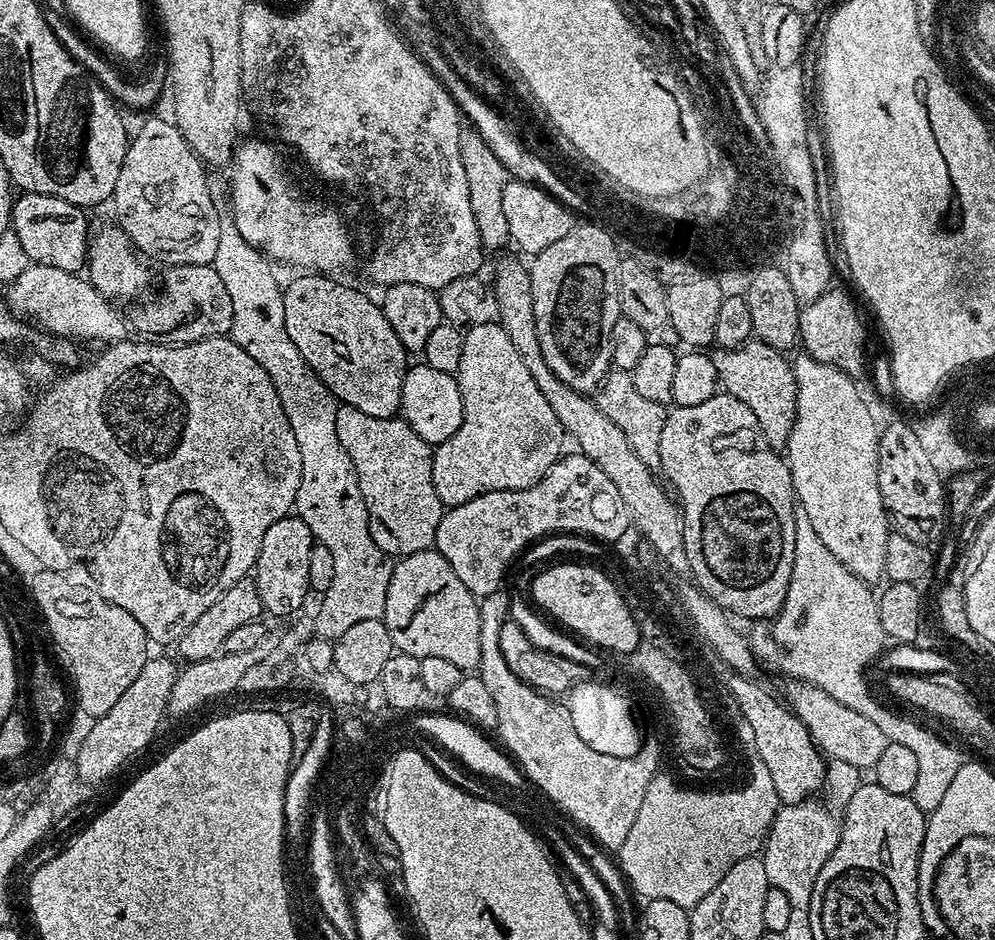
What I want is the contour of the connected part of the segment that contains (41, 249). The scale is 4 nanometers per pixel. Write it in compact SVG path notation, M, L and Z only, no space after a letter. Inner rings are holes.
M25 192L13 199L10 230L22 242L22 250L31 263L79 273L88 263L88 215L85 209L62 198Z

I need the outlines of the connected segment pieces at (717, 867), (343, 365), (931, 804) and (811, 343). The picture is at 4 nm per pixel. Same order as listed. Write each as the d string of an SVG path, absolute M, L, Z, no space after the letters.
M762 763L753 764L752 777L741 788L732 788L729 792L695 792L692 788L679 788L676 785L679 783L668 774L658 774L650 782L650 786L646 786L646 798L642 798L642 806L638 809L638 818L634 818L634 826L630 826L630 834L626 834L626 842L622 842L622 846L618 849L619 868L630 885L631 891L637 897L644 896L645 901L675 902L677 906L690 910L695 904L702 902L702 898L706 898L706 894L710 894L710 890L714 890L714 886L718 886L718 882L722 882L726 870L730 870L730 866L734 866L734 862L742 862L742 858L757 855L763 849L764 841L768 838L768 828L774 822L776 811L782 807L782 801L778 790L774 790L774 778L770 778L770 770L766 770L766 766Z
M296 274L296 277L289 284L285 283L283 285L284 305L286 306L286 334L290 334L294 346L298 346L298 354L302 354L302 358L306 358L306 362L318 374L318 378L322 378L322 382L331 390L332 395L336 397L341 405L354 410L362 410L362 414L370 414L370 418L396 416L400 412L402 382L410 367L409 353L404 351L402 342L398 342L398 334L394 334L390 322L386 322L386 314L380 308L379 303L375 299L372 301L370 297L363 296L358 289L351 288L348 284L339 284L338 281L339 279L319 274Z
M796 526L794 530L794 538L799 538L804 542L808 540L808 544L800 544L800 542L794 542L794 570L790 574L790 586L786 590L786 598L784 599L784 607L781 608L780 613L777 614L774 619L769 618L766 620L755 621L751 625L752 632L750 631L750 643L752 646L752 654L756 657L757 661L761 665L764 664L768 668L773 668L776 672L781 672L784 676L792 676L793 681L803 682L806 684L813 684L818 686L822 690L826 690L826 694L830 694L830 698L838 698L838 702L842 702L842 706L850 706L850 710L858 710L858 714L866 714L866 718L870 718L870 722L874 722L877 726L882 729L882 734L886 734L886 738L889 742L897 744L898 746L906 746L912 753L916 756L918 761L918 783L915 784L914 790L912 791L911 798L919 808L925 812L925 814L931 814L933 810L937 808L940 803L942 803L942 798L946 795L946 790L950 787L950 782L954 782L954 774L958 774L958 770L966 763L966 756L963 756L958 749L952 744L947 744L940 736L935 736L928 728L923 728L920 724L915 724L912 720L907 720L904 716L899 716L896 712L891 712L888 708L883 708L874 697L868 693L868 680L864 677L864 671L868 668L868 663L870 665L877 659L886 648L886 637L884 631L882 630L882 622L878 618L878 600L872 592L867 583L863 580L859 580L855 574L850 570L846 570L846 566L842 566L842 562L838 562L838 558L834 558L834 554L830 554L830 550L826 550L825 543L814 544L814 536L810 536L810 530L808 528L802 528L802 526Z
M839 286L829 288L826 294L822 294L822 298L801 307L799 343L803 351L818 362L836 367L853 378L859 377L864 363L865 368L869 363L868 332L860 321L860 312L856 309L855 302Z

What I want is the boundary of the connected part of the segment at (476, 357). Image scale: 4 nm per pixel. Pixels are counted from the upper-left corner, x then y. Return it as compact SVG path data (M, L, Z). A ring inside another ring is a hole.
M498 322L473 324L464 332L462 362L458 362L458 370L454 375L460 387L464 409L462 410L462 426L458 426L458 430L454 430L454 434L450 438L446 438L446 442L435 445L432 453L434 490L438 490L438 498L440 501L448 508L453 508L462 502L470 502L470 498L478 498L482 494L493 492L494 490L510 490L511 488L534 486L534 482L542 479L546 474L546 470L550 470L550 466L554 466L554 462L560 459L562 453L565 451L564 440L566 441L566 433L562 425L559 424L557 415L551 410L549 403L546 402L545 398L542 398L542 393L538 390L533 376L526 370L525 363L522 362L517 347L510 342L509 335L506 334L506 330Z

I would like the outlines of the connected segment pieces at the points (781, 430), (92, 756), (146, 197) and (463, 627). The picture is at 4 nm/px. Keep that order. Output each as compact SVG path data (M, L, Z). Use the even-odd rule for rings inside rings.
M753 338L737 348L716 348L711 358L714 370L718 370L720 388L754 410L758 426L762 426L764 437L773 446L787 445L795 425L797 402L797 384L789 357Z
M153 655L146 662L146 666L142 666L142 674L138 674L138 678L134 678L134 682L130 682L126 694L122 694L122 698L118 698L118 702L114 702L114 706L110 706L110 710L106 710L106 714L97 716L97 726L88 736L87 744L84 744L83 751L80 753L80 770L85 776L96 779L97 777L109 776L115 777L120 767L131 758L135 752L140 752L152 739L156 736L156 731L160 728L160 719L166 716L168 709L168 698L170 690L174 688L178 664L175 659L167 660L164 656Z
M156 116L146 121L137 132L135 129L122 162L122 170L118 170L118 182L114 186L110 204L116 207L115 223L145 257L153 256L161 260L164 266L211 264L218 250L222 213L216 209L216 200L212 197L212 188L208 185L208 176L204 171L204 161L194 154L171 119L163 120Z
M435 550L401 556L393 563L390 590L386 590L386 610L383 622L392 639L393 649L422 658L447 658L454 666L465 670L480 667L482 642L480 641L480 600L454 574L450 562Z

